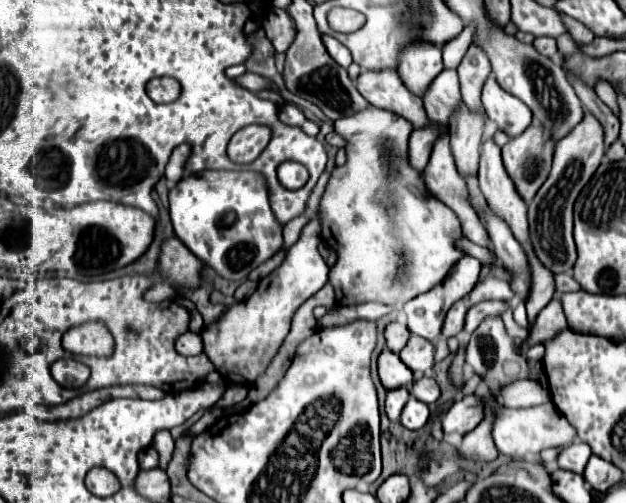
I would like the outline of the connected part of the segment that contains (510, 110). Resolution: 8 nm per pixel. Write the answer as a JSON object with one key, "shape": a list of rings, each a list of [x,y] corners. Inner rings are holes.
{"shape":[[[490,75],[482,87],[482,107],[486,117],[496,123],[498,129],[510,131],[512,137],[520,135],[532,121],[532,111],[514,95],[506,93]]]}

